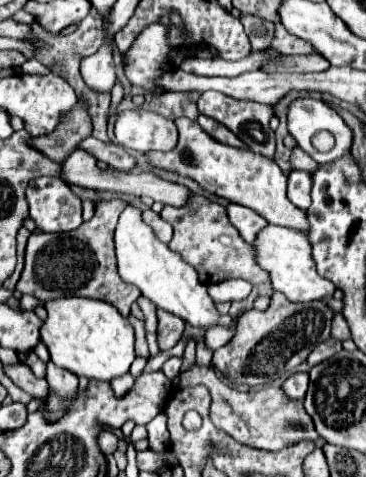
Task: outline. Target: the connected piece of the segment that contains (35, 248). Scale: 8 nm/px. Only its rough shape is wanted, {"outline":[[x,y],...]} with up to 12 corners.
{"outline":[[101,201],[67,233],[31,233],[19,293],[107,301],[149,357],[141,295],[117,273],[125,201]]}

